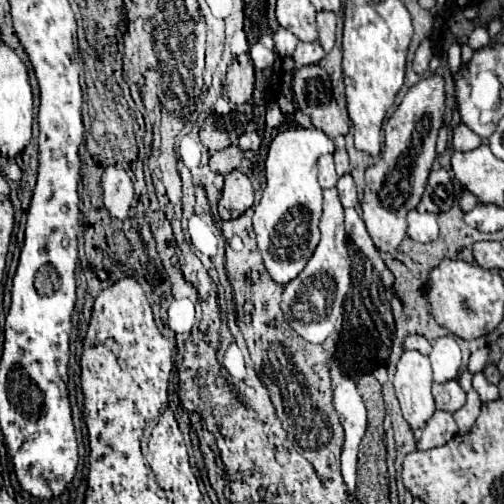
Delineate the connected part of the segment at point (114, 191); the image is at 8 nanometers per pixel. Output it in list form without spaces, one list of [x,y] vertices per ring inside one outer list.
[[[107,167],[101,179],[103,203],[109,213],[117,219],[129,219],[129,209],[133,207],[133,181],[117,167]]]

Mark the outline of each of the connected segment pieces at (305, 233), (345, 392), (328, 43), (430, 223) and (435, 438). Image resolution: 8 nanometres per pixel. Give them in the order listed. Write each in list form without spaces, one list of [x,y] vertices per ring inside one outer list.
[[[289,129],[279,133],[267,153],[267,163],[265,163],[265,179],[267,185],[263,189],[263,197],[259,205],[255,207],[253,215],[253,229],[255,229],[255,239],[263,257],[263,265],[269,271],[271,279],[279,285],[287,285],[291,279],[295,279],[303,267],[307,265],[309,257],[315,251],[315,245],[319,243],[319,219],[321,219],[321,203],[323,203],[323,189],[317,183],[317,157],[321,153],[333,153],[337,145],[327,137],[322,131],[317,129]]]
[[[345,377],[333,389],[333,405],[345,429],[345,445],[341,453],[341,475],[347,487],[347,495],[353,497],[359,447],[367,428],[366,408],[354,379]]]
[[[317,13],[317,31],[319,31],[319,45],[323,45],[323,51],[329,53],[335,45],[335,25],[337,17],[335,13]]]
[[[409,211],[407,215],[407,235],[413,241],[419,243],[429,243],[435,241],[439,235],[439,227],[437,227],[437,215],[433,213],[419,213],[419,211]]]
[[[435,411],[435,415],[427,421],[427,427],[421,439],[417,441],[417,449],[427,451],[427,449],[441,447],[449,443],[455,437],[455,433],[457,433],[457,425],[453,415],[447,411]]]

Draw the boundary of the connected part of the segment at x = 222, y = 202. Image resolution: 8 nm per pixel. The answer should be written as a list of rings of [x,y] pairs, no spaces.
[[[231,171],[225,175],[225,187],[219,199],[219,217],[223,221],[241,217],[253,205],[253,187],[247,175]]]

